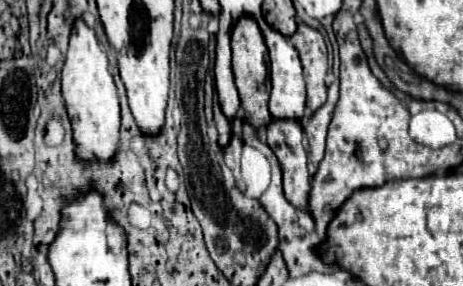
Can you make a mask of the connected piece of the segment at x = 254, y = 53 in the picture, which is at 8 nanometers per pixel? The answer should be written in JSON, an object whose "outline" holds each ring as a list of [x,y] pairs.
{"outline":[[[251,17],[239,19],[239,23],[233,29],[231,37],[231,49],[233,49],[233,73],[235,73],[235,85],[239,91],[241,107],[245,109],[245,121],[253,127],[263,127],[273,121],[267,101],[269,101],[269,91],[271,91],[271,81],[269,81],[269,55],[265,41],[259,33],[257,23]]]}

